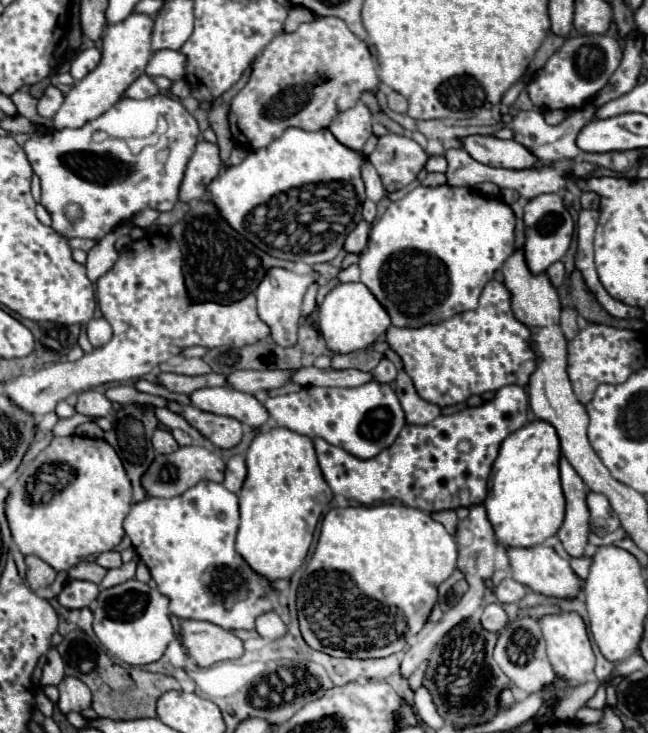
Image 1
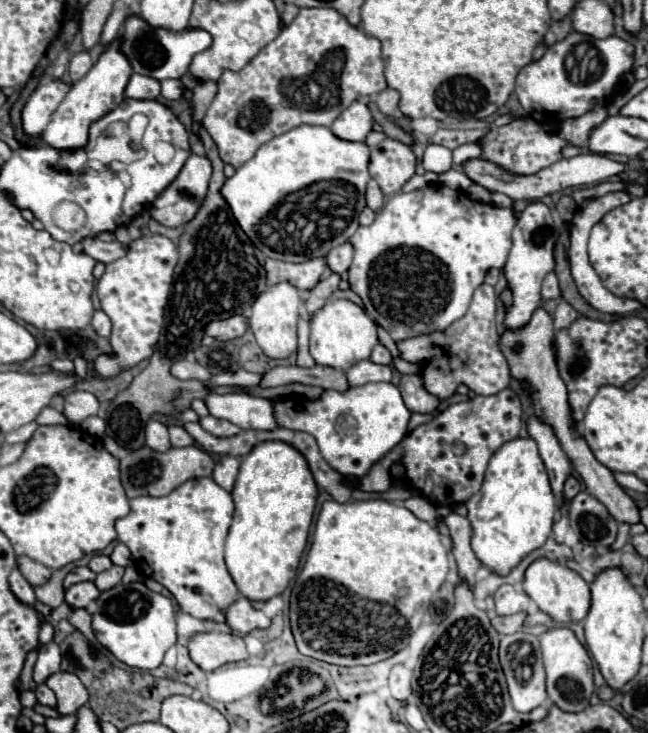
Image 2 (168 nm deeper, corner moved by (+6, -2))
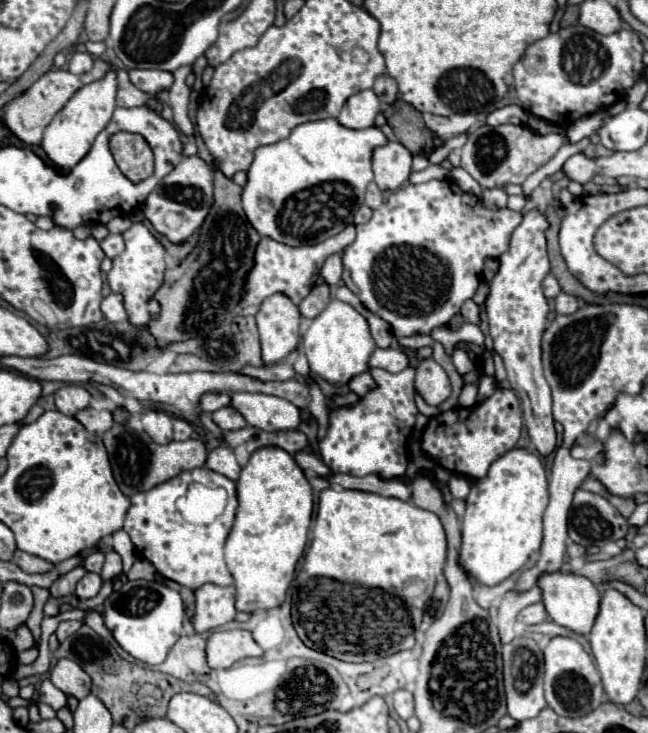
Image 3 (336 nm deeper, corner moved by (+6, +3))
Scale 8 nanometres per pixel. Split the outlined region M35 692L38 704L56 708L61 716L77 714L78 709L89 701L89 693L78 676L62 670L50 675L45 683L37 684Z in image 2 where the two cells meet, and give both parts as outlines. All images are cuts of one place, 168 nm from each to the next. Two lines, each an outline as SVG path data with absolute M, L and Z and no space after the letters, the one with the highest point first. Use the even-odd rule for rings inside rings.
M60 671L50 675L45 684L54 691L57 699L56 710L61 716L77 714L78 709L88 704L89 693L77 675Z
M45 683L37 684L35 689L36 699L38 704L56 708L57 699L55 697L54 691L48 688Z

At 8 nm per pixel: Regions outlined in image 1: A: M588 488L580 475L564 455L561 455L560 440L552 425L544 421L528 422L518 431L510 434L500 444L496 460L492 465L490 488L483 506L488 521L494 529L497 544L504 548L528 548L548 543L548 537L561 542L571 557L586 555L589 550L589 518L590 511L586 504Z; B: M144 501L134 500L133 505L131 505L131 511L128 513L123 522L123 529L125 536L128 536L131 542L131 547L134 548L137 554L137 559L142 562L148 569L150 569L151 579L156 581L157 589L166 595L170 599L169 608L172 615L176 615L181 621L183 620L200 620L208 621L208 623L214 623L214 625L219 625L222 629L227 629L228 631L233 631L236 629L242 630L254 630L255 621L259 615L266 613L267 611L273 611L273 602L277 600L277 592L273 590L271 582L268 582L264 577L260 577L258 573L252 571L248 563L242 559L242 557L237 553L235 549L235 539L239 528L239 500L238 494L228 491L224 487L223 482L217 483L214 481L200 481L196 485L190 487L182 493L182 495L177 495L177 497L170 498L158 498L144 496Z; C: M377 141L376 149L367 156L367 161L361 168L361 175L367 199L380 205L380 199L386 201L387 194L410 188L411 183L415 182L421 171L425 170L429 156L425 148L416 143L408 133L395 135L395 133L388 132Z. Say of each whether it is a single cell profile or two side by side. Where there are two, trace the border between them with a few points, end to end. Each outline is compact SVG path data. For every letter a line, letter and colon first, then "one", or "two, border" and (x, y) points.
A: two, border (561, 455), (558, 460), (558, 467), (565, 504), (563, 520), (556, 531), (556, 537)
B: one
C: two, border (367, 161), (377, 172), (387, 193)

